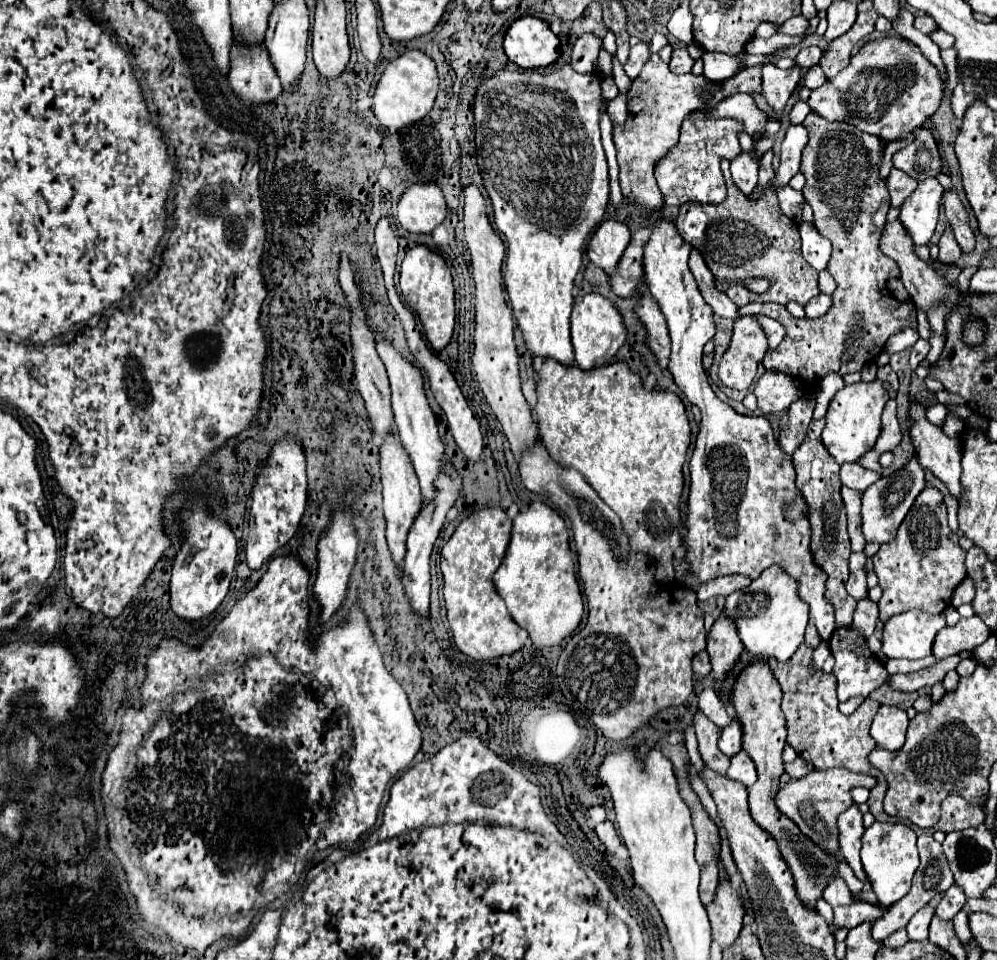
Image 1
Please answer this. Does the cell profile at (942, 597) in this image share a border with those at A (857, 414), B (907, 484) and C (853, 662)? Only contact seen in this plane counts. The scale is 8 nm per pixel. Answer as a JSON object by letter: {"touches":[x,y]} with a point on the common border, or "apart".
{"A":"apart","B":{"touches":[905,515]},"C":"apart"}

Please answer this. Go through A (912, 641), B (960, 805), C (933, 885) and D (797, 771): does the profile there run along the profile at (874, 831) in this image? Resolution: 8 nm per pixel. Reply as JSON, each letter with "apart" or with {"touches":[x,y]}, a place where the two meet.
{"A":"apart","B":{"touches":[913,829]},"C":{"touches":[912,877]},"D":"apart"}

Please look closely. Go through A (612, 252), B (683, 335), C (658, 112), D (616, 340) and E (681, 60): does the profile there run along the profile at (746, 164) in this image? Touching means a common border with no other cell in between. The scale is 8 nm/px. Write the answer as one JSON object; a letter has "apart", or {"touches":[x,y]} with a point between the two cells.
{"A":"apart","B":"apart","C":"apart","D":"apart","E":"apart"}

